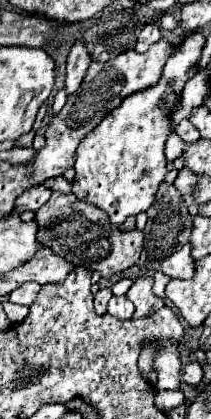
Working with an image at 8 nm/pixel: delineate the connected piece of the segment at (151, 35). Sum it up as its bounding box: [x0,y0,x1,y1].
[135,25,163,53]

